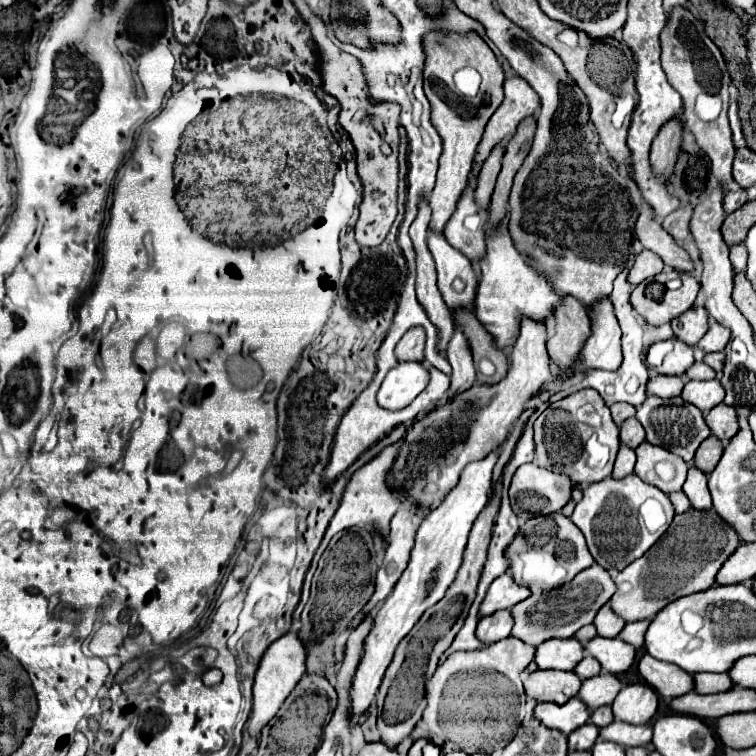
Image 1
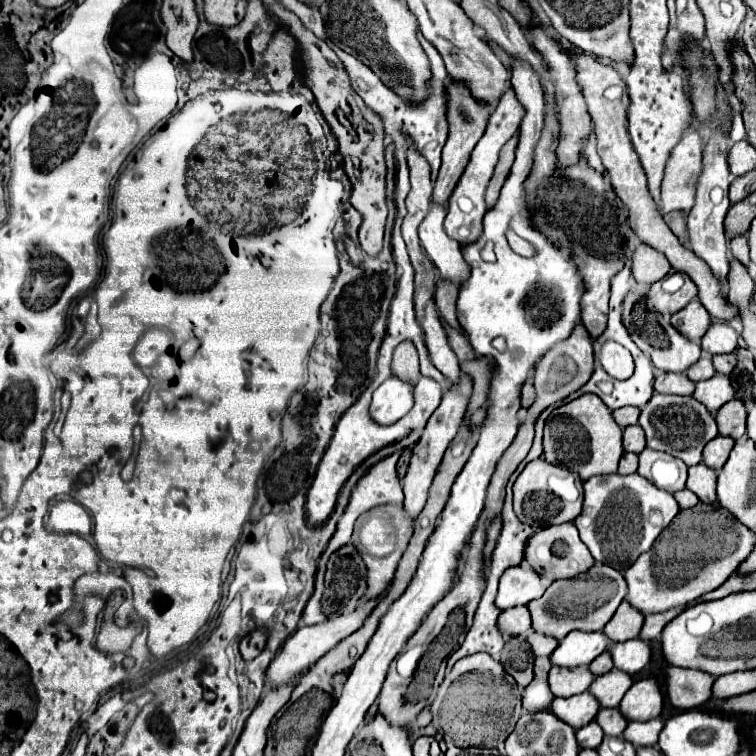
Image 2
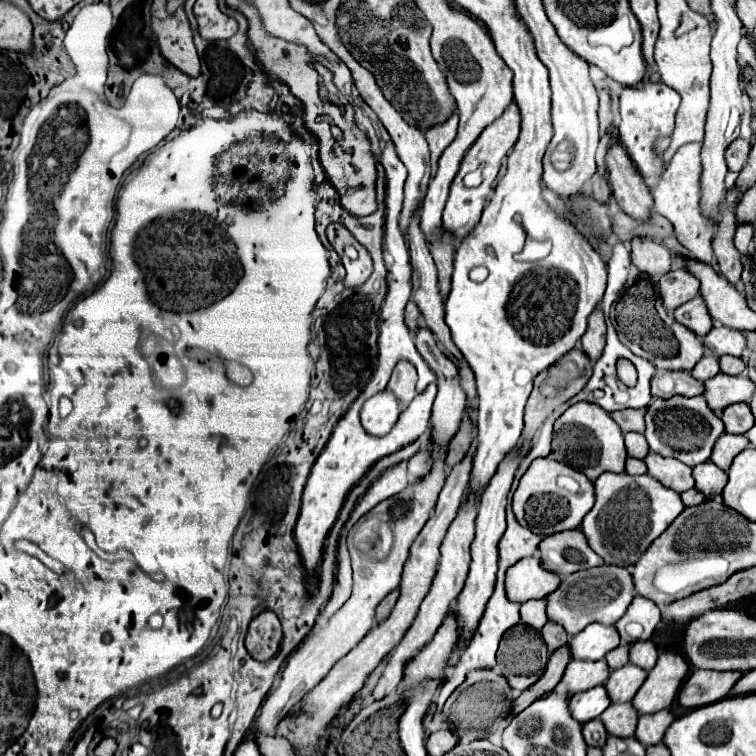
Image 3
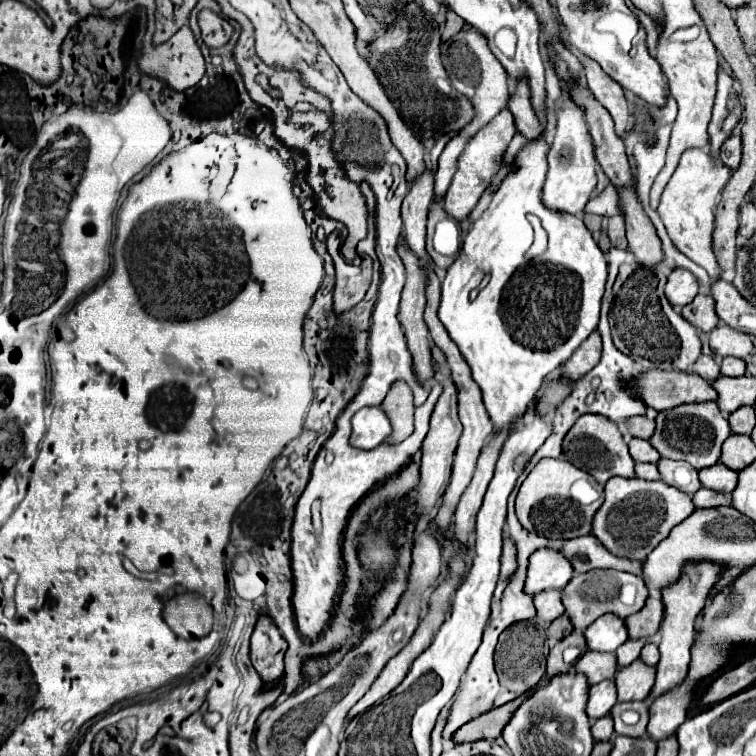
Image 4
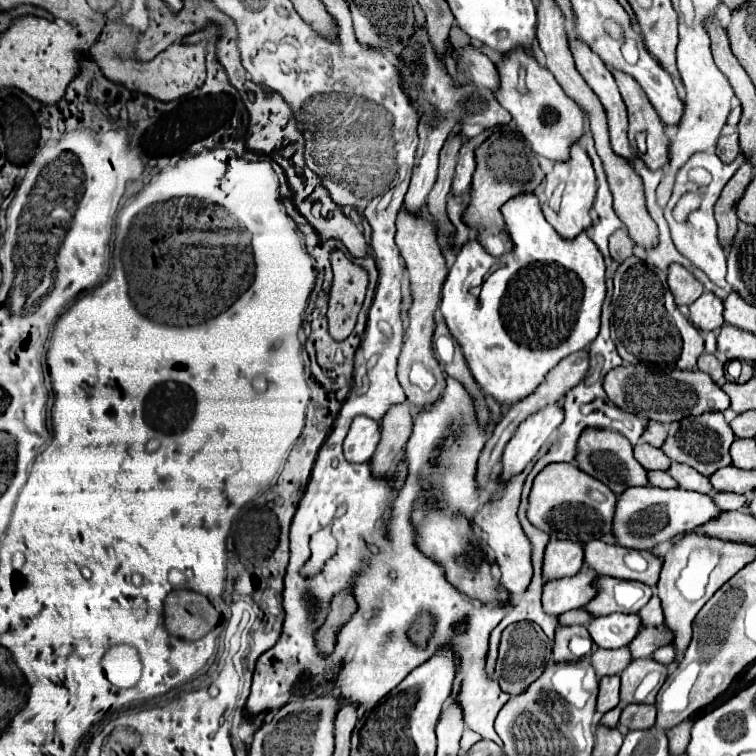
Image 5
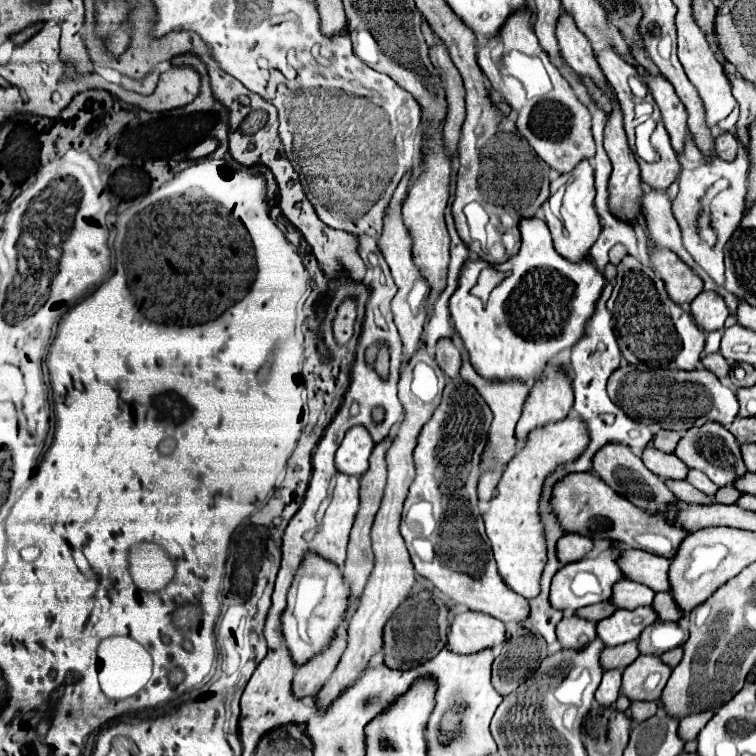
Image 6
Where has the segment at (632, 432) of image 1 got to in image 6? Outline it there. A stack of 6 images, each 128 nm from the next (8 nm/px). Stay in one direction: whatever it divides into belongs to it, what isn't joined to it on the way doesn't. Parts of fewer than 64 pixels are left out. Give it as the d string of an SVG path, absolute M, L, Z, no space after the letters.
M646 446L642 452L642 462L648 470L652 470L660 478L672 478L672 480L684 480L688 468L682 464L674 454L666 454L656 450L654 446Z

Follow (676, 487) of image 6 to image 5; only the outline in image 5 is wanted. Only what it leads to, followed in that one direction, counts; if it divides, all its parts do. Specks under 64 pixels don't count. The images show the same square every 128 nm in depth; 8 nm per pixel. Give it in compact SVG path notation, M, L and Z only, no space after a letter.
M648 472L648 484L660 486L660 488L676 488L676 482L668 476L668 472Z

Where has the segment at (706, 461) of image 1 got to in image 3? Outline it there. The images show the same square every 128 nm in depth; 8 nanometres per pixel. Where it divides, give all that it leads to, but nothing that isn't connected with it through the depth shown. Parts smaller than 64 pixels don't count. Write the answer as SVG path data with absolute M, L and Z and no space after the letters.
M722 432L720 434L720 440L716 440L714 444L714 450L712 450L712 456L710 460L722 468L722 470L728 470L734 456L740 454L744 448L748 446L748 440L744 436L732 436L732 434L726 434Z

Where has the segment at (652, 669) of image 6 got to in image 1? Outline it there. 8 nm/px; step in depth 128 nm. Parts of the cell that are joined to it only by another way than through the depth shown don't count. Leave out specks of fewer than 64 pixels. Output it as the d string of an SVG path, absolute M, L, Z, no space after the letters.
M600 672L596 678L588 678L582 680L578 698L584 700L584 704L590 710L596 710L598 706L604 704L612 704L612 700L616 698L616 694L620 692L620 682L614 674L608 672Z

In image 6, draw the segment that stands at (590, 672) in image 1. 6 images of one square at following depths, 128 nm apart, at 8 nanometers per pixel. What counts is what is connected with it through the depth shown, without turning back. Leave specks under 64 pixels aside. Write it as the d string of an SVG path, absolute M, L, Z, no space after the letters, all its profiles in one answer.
M648 626L642 634L640 634L640 638L638 638L638 650L642 652L642 654L660 654L660 650L658 648L654 648L654 644L652 644L652 628L654 626Z

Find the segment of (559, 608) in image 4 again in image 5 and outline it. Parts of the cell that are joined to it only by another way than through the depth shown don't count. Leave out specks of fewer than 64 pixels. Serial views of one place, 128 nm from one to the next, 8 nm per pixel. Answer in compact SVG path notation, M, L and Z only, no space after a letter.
M582 570L572 578L560 578L554 582L544 584L542 592L542 608L550 616L560 616L572 608L584 606L592 596L594 590L590 582L596 578L592 570Z

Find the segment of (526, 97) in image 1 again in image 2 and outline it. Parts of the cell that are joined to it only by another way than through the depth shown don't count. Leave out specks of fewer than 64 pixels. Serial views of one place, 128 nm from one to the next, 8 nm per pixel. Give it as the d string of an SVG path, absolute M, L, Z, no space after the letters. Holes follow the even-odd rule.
M510 86L498 106L494 108L494 112L490 114L490 120L488 120L488 126L486 126L486 132L484 136L480 138L480 142L476 144L472 156L470 156L470 162L456 186L456 190L452 192L450 200L448 200L448 214L446 214L446 220L444 220L444 230L450 238L454 238L456 242L460 242L460 246L468 246L472 242L476 242L480 236L482 236L482 218L484 214L488 212L486 208L486 202L484 202L484 192L486 192L486 186L488 186L488 180L494 172L494 166L498 162L498 152L500 148L518 132L520 128L520 120L524 118L524 106L520 106L518 98L516 98L516 92L514 88ZM468 232L468 234L462 234Z

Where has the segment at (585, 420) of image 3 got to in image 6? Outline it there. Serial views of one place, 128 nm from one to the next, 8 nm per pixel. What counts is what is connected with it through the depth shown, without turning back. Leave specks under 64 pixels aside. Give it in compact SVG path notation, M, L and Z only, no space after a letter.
M606 444L602 446L594 458L592 458L592 472L596 472L614 492L628 498L632 504L636 504L642 510L648 512L662 512L666 502L676 502L676 498L670 494L670 490L664 486L664 480L650 472L642 460L626 446L626 444Z

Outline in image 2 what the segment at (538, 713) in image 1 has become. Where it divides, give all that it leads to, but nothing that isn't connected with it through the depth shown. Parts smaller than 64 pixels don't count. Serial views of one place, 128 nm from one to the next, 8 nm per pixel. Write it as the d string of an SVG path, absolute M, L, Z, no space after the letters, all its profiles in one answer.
M582 692L582 694L576 694L572 698L554 698L550 710L562 722L566 722L574 730L578 730L578 728L586 726L596 716L600 706L596 700L592 700L590 692Z

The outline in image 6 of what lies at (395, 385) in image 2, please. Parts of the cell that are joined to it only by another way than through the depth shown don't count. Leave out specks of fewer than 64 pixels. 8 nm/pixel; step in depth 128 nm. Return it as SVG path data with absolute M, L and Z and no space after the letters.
M354 426L346 432L338 452L336 452L336 468L350 476L362 476L368 470L368 458L374 450L374 440L364 426Z

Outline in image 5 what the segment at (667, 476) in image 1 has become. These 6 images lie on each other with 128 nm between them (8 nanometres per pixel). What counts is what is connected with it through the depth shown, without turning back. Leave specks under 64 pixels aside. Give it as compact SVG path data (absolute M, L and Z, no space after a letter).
M672 462L668 468L668 474L678 482L680 488L684 490L694 490L700 494L710 494L712 492L712 484L706 476L700 476L700 472L696 472L694 468L688 468L686 464L678 464Z

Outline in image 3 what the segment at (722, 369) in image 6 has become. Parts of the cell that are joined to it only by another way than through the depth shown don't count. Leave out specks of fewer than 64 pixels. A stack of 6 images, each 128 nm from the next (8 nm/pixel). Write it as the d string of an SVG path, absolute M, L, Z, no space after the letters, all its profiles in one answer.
M712 354L702 356L702 360L692 368L692 376L694 376L696 380L700 380L700 382L706 382L708 378L714 378L718 372L720 372L718 358L712 356Z

